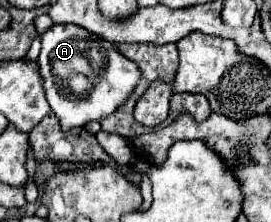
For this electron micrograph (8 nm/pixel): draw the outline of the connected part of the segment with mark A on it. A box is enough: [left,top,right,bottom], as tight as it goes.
[37,24,141,132]

